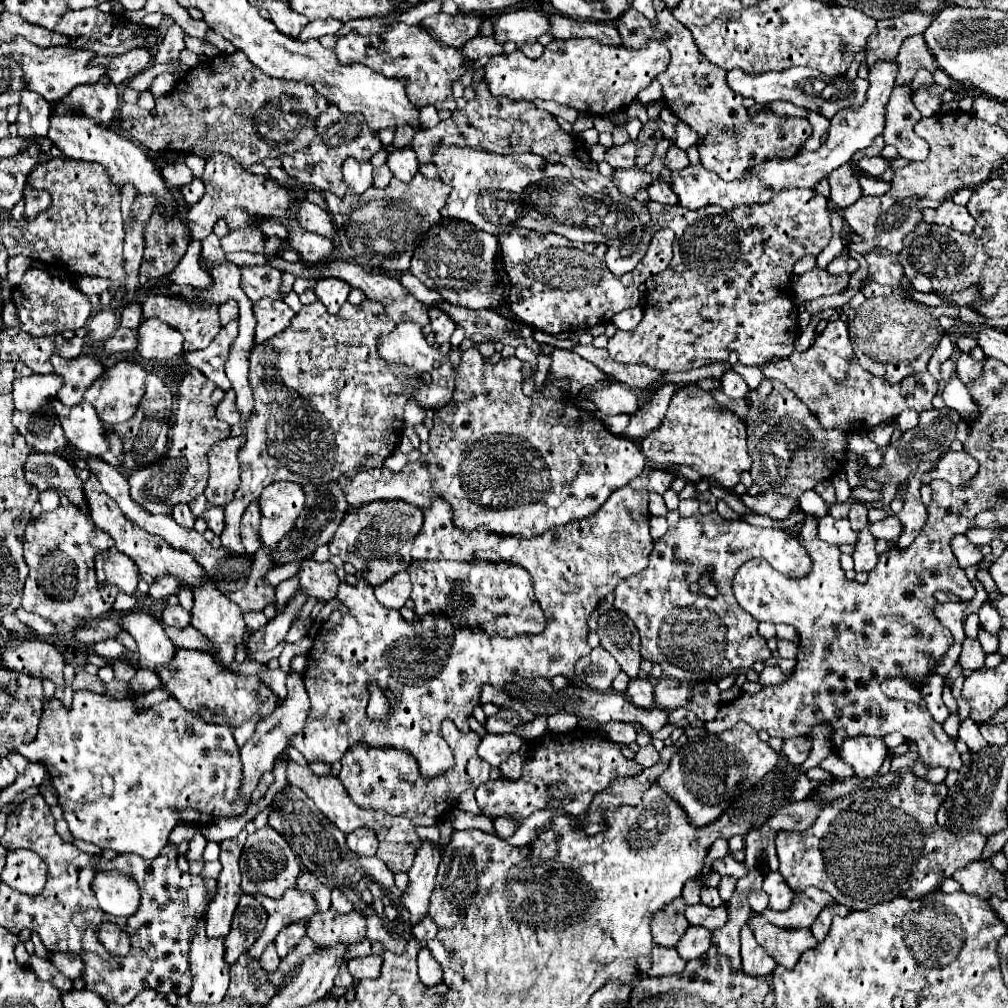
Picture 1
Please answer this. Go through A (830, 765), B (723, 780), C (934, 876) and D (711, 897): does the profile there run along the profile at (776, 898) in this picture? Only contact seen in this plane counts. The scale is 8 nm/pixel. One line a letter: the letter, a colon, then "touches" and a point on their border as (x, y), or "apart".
A: apart
B: apart
C: touches (786, 881)
D: apart

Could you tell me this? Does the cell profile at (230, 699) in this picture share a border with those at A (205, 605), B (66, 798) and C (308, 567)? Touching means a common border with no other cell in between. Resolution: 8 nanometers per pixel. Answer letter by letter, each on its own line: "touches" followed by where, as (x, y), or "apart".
A: touches (220, 664)
B: touches (198, 716)
C: apart

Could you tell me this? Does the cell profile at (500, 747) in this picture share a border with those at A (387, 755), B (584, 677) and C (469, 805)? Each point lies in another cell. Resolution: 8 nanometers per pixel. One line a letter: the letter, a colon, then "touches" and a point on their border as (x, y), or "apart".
A: touches (481, 757)
B: apart
C: apart

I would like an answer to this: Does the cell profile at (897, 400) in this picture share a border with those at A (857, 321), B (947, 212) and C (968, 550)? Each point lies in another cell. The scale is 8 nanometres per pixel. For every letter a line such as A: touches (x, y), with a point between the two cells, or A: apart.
A: touches (871, 371)
B: apart
C: apart

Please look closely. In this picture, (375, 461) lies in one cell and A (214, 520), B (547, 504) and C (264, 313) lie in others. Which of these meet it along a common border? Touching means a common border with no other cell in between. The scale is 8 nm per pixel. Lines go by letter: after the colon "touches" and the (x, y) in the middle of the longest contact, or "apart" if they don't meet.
A: touches (223, 521)
B: touches (358, 470)
C: touches (277, 333)

